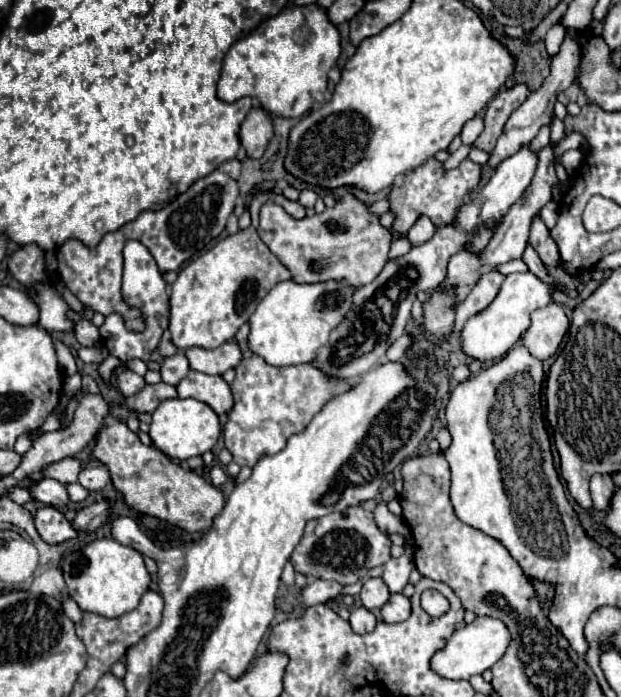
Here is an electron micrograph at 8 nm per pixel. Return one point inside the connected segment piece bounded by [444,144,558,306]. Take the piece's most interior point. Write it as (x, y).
(511, 236)

